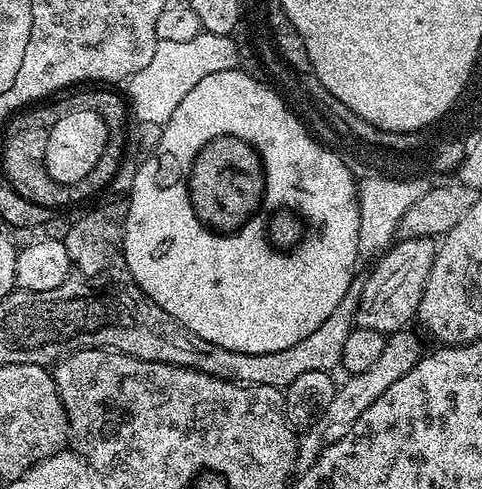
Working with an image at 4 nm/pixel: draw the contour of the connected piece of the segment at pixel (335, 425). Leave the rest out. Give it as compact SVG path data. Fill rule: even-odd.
M410 329L398 330L389 334L384 345L383 354L379 356L367 368L367 370L347 376L346 381L335 388L334 395L328 408L319 415L314 424L305 430L298 440L297 466L306 468L310 466L322 453L324 445L335 442L336 439L343 438L351 429L352 424L360 417L388 389L392 387L396 380L406 375L415 366L415 363L422 356L420 343Z

